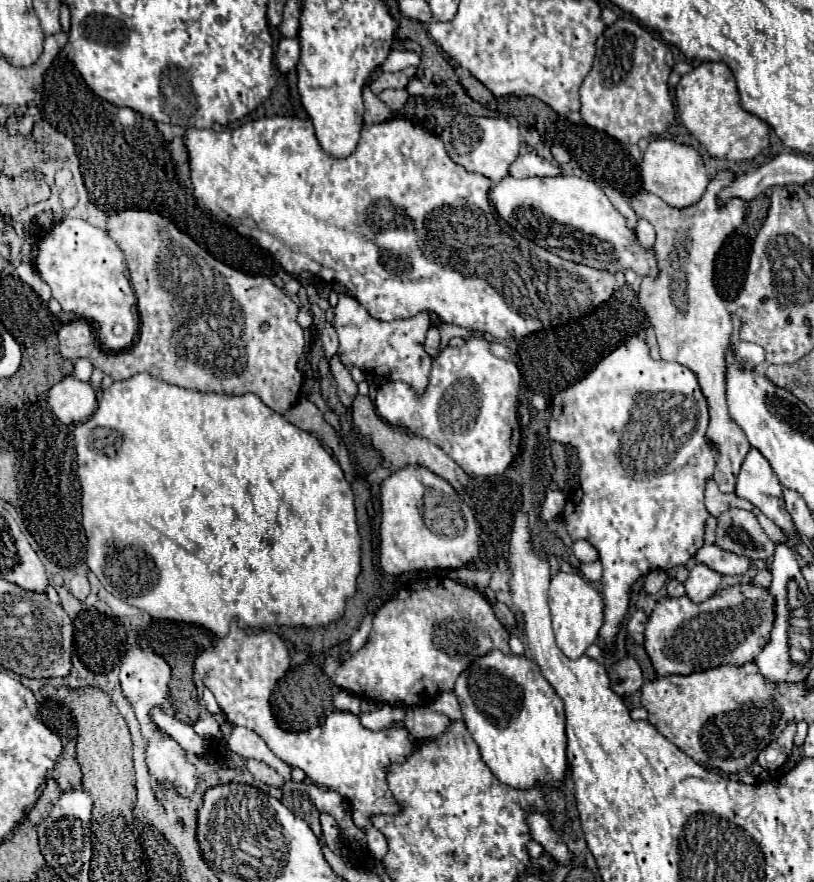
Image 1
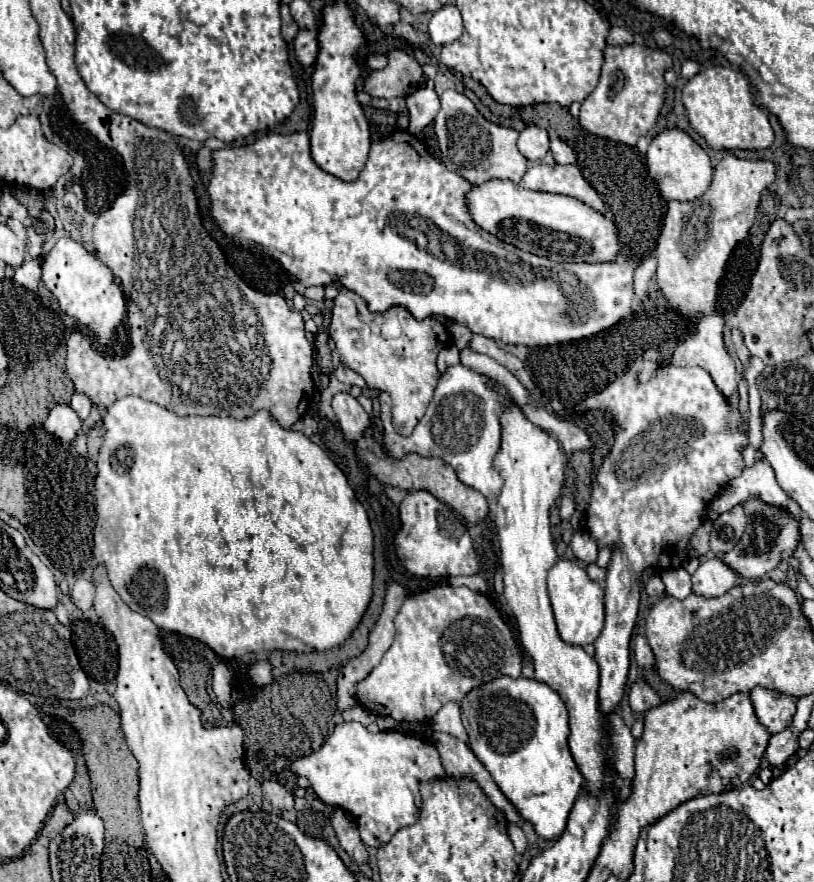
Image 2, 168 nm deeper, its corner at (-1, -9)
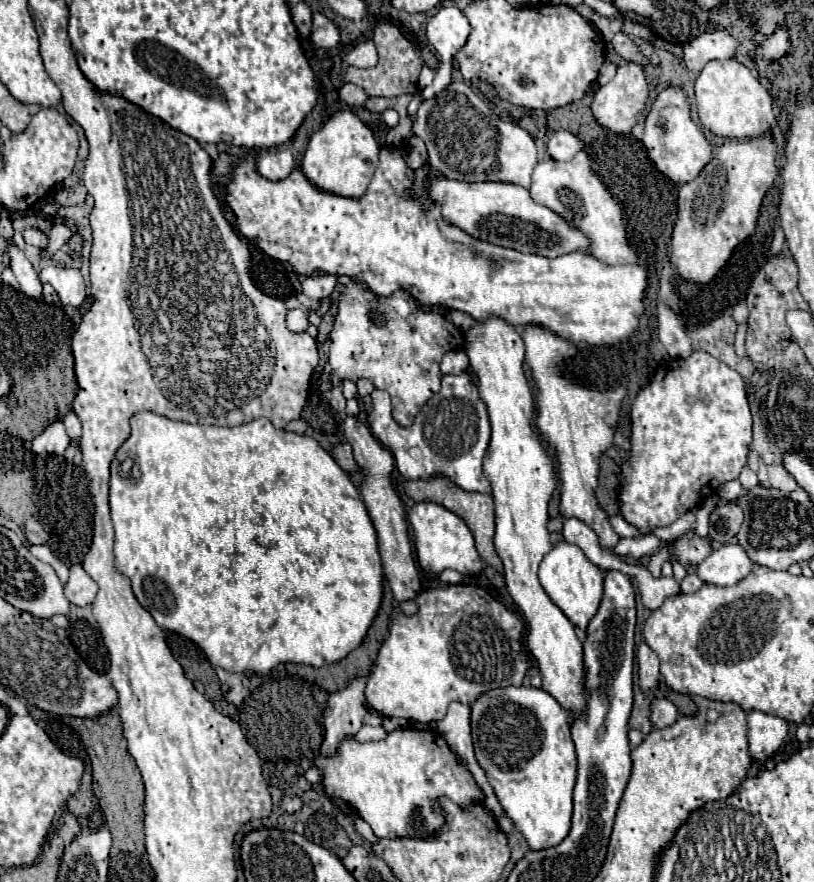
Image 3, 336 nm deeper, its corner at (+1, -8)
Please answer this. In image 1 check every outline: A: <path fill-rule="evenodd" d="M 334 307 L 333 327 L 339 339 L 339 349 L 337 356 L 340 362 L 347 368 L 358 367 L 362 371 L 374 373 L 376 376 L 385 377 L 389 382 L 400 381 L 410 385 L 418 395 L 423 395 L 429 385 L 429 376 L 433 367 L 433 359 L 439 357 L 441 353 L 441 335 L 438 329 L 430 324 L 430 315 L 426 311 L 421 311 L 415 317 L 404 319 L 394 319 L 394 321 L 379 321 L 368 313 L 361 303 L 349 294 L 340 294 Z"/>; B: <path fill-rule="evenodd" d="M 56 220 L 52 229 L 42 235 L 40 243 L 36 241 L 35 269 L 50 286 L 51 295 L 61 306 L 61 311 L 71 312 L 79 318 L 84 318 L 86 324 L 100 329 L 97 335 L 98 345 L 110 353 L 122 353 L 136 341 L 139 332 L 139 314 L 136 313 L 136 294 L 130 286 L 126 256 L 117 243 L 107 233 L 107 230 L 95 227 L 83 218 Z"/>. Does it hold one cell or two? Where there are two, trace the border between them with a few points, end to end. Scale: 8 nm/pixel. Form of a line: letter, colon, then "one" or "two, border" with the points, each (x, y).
A: two, border (431, 326), (425, 334), (423, 347), (432, 359)
B: one

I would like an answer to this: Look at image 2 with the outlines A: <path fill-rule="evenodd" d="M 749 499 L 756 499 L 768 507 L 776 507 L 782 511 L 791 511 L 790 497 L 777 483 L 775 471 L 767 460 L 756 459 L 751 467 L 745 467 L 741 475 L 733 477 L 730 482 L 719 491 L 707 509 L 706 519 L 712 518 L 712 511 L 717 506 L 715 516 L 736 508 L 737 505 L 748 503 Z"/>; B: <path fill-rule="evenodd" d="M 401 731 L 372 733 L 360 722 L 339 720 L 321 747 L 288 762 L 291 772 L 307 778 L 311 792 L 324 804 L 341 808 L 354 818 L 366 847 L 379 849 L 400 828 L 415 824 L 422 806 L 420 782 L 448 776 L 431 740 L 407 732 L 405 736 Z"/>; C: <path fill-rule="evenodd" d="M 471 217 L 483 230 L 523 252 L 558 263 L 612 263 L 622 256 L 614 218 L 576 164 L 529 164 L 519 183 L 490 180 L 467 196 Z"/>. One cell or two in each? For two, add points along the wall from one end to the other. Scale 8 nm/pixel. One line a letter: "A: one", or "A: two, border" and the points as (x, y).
A: one
B: one
C: two, border (517, 183), (529, 189), (565, 193), (572, 197), (577, 197), (603, 212), (607, 210)

